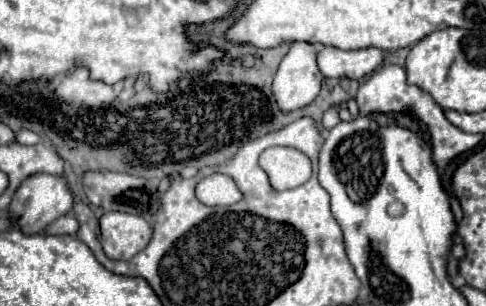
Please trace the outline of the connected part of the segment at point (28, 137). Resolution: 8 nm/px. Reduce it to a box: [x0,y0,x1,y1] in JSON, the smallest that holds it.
[16,130,42,146]

